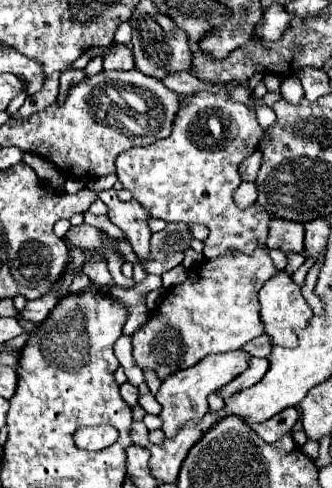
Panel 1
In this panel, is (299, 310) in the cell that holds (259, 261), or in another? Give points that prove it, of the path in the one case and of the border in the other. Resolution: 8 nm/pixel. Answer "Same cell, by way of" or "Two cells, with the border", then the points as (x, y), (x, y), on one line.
Two cells, with the border (263, 335), (264, 327), (259, 315), (260, 303), (258, 294), (263, 285), (268, 280), (271, 280), (271, 277), (277, 275), (278, 271)

